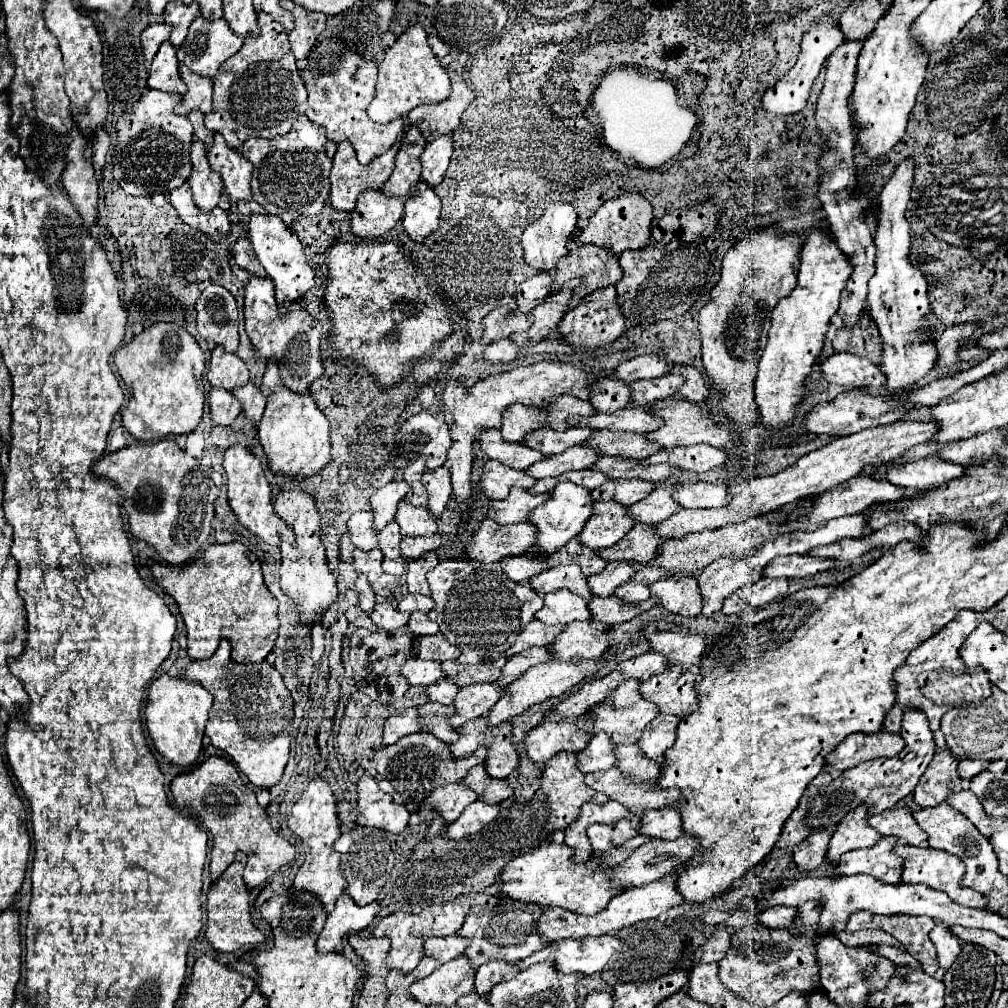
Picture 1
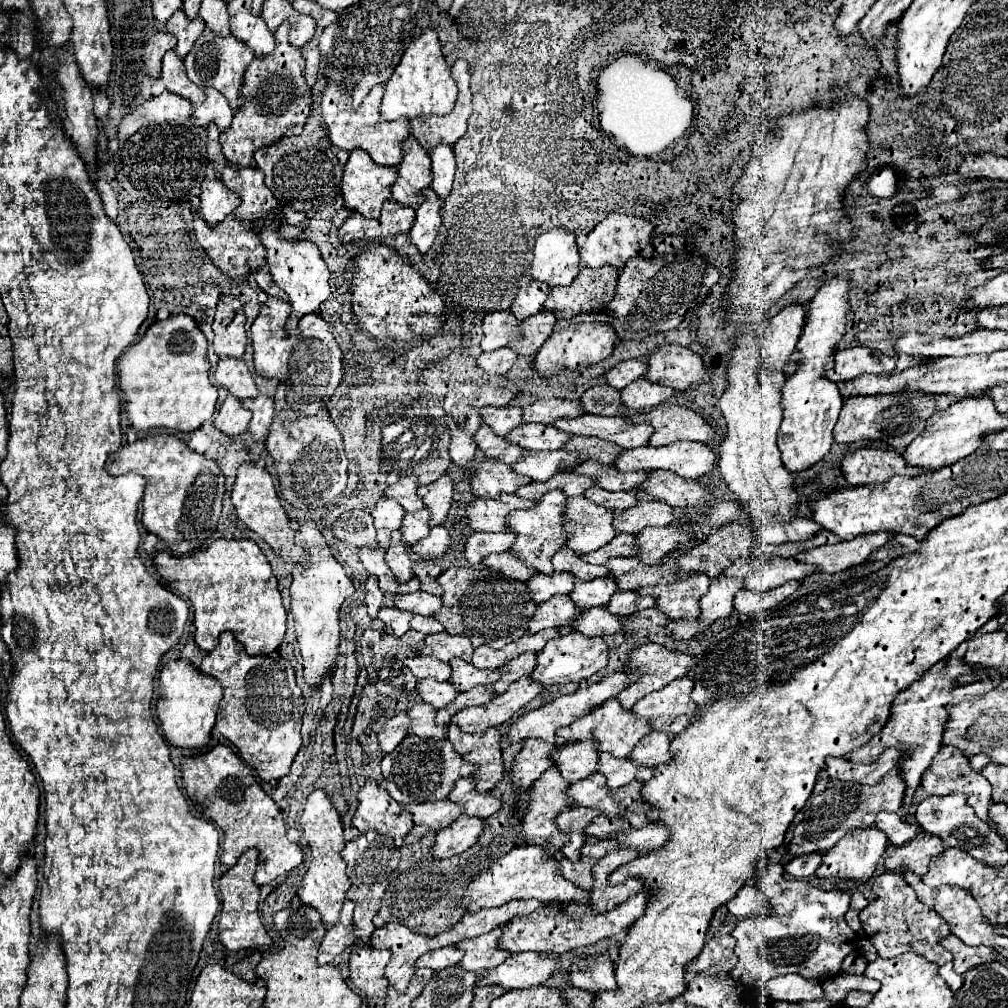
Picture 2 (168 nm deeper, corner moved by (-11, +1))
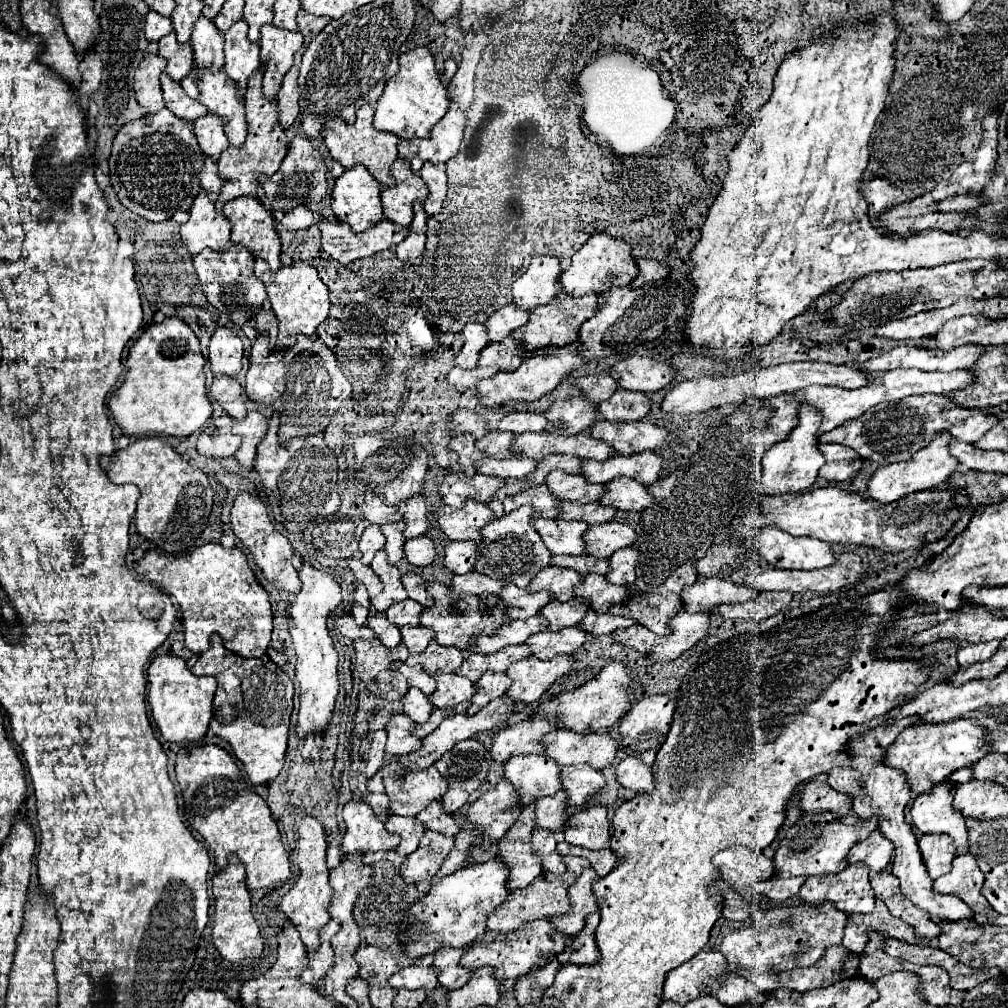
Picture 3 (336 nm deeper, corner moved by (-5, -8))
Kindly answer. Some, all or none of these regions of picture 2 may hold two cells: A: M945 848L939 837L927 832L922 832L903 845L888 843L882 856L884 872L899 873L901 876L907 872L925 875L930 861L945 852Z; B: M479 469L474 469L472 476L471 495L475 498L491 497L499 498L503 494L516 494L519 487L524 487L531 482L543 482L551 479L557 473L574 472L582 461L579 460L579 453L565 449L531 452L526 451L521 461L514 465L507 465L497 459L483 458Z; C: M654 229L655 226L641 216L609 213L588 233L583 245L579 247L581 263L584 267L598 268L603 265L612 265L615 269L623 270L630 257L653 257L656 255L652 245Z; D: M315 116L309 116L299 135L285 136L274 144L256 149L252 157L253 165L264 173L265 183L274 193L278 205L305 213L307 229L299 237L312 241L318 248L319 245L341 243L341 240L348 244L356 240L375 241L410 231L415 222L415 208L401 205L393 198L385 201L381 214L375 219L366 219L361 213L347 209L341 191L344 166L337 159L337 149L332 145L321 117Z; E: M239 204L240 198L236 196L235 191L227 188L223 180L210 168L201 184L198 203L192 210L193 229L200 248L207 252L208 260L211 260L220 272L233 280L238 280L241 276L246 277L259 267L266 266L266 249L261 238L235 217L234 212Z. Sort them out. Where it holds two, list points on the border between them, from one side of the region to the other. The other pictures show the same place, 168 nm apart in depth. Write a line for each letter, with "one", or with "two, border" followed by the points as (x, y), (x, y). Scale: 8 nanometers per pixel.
A: one
B: two, border (509, 466), (516, 472), (525, 474), (532, 481)
C: one
D: two, border (351, 212), (339, 225), (337, 233), (340, 240)
E: two, border (196, 206), (199, 215), (211, 225), (217, 224), (231, 212), (233, 213)

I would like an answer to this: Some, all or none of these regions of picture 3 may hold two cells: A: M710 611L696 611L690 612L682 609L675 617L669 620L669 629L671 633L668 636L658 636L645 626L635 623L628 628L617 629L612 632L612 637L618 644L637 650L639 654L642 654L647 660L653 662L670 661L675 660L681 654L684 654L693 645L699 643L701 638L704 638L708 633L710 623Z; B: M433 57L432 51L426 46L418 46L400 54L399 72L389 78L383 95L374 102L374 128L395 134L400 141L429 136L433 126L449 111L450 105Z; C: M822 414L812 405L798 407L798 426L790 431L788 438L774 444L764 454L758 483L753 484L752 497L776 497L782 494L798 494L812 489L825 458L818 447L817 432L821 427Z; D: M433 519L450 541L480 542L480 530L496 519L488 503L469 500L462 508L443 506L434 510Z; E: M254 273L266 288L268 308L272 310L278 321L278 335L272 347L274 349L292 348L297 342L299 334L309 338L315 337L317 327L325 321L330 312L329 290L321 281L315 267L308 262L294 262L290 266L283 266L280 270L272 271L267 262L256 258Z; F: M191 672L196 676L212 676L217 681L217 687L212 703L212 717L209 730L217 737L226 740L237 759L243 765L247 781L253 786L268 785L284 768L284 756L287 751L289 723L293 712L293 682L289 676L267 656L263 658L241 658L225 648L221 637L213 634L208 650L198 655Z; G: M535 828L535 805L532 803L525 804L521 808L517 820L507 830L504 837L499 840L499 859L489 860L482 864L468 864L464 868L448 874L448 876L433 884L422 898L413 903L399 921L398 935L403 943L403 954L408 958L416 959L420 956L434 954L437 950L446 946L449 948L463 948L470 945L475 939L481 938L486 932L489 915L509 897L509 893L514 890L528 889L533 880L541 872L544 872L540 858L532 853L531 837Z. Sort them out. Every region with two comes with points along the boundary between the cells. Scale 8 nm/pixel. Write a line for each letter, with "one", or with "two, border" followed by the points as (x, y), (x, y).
A: one
B: one
C: one
D: one
E: one
F: one
G: two, border (500, 858), (508, 869), (507, 888), (510, 891)

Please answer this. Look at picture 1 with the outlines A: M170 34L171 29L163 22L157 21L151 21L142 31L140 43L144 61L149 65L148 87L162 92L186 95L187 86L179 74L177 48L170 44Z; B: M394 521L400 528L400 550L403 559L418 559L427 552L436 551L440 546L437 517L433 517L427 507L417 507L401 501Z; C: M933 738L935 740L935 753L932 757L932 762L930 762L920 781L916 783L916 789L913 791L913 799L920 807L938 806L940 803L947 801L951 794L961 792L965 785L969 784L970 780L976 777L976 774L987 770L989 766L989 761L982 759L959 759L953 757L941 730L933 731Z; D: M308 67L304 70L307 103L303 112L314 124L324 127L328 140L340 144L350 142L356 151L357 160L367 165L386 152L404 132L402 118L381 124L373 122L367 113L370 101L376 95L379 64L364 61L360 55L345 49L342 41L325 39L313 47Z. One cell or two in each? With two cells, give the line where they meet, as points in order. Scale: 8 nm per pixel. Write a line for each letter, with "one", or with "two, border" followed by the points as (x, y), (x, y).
A: two, border (168, 41), (166, 40), (157, 49), (150, 64)
B: two, border (436, 533), (432, 535), (401, 537)
C: two, border (959, 759), (957, 770), (964, 785)
D: one

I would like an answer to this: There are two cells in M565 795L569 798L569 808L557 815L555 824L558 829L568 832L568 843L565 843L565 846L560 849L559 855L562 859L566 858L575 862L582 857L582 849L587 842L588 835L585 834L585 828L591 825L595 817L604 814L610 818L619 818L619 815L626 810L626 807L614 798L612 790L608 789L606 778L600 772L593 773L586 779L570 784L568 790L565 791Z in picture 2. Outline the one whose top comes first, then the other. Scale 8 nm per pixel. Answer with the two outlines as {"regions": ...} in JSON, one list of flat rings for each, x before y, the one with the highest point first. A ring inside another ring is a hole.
{"regions":[[[600,772,570,784,565,795,569,798,570,808,598,808,610,818,619,818,626,810,626,807,614,798,612,790,608,789,606,778]],[[568,808,557,815,555,824,558,829,568,832,568,843,560,849,562,859,579,861,582,857,582,849,587,842,588,835,585,828,591,825,595,817,600,817,602,812,598,808]]]}

